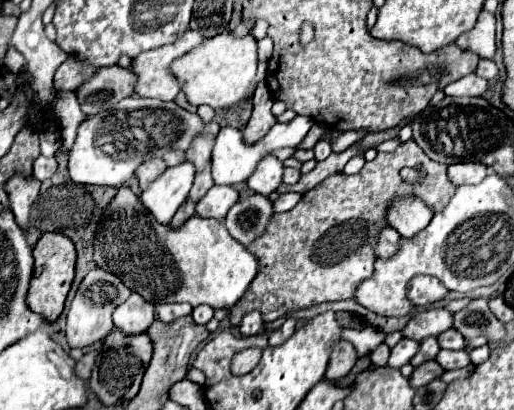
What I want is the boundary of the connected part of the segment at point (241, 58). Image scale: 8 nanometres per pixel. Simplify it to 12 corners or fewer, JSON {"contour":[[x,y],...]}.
{"contour":[[225,29],[169,71],[191,105],[233,107],[257,73],[257,41]]}

